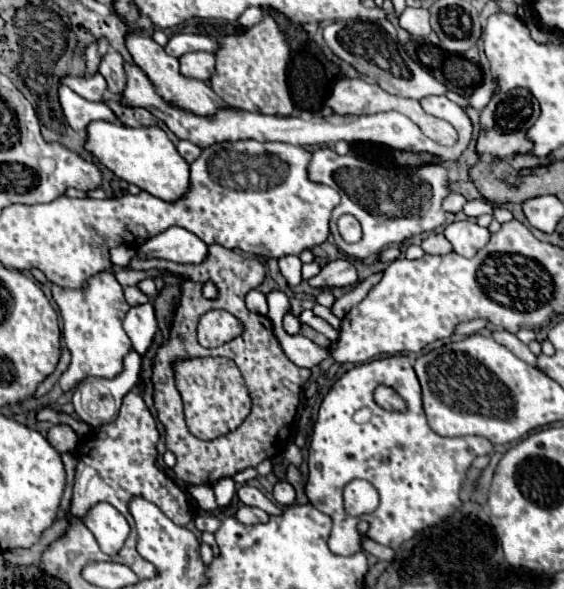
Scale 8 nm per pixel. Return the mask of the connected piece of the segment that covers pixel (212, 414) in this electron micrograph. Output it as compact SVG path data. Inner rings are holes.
M201 357L173 363L177 389L185 405L189 431L199 439L217 439L235 431L251 411L251 397L235 361L227 357Z

